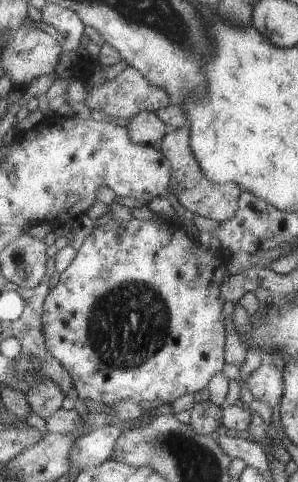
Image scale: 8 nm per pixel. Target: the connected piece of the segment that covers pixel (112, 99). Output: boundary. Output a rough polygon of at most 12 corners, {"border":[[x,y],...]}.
{"border":[[127,66],[88,85],[84,104],[114,119],[168,106],[169,96]]}

